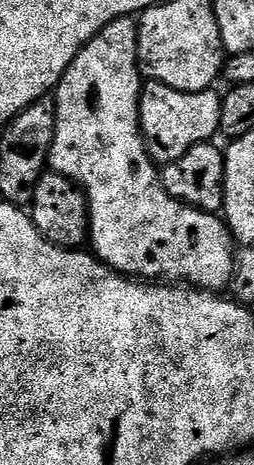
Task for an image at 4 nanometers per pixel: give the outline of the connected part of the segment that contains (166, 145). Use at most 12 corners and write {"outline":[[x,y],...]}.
{"outline":[[147,80],[139,129],[159,166],[221,132],[223,96]]}

